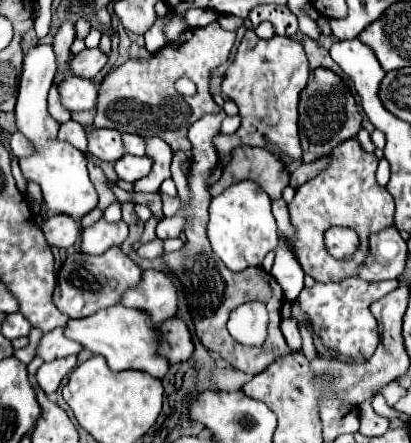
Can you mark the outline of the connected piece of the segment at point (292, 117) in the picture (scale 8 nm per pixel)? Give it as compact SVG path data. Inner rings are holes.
M246 30L238 54L230 64L222 92L230 96L238 108L242 126L231 135L218 134L214 144L220 154L220 166L228 166L232 150L238 146L266 146L276 144L292 158L302 158L302 146L298 138L298 98L310 76L308 58L300 42L286 36L272 36L270 40L258 38L252 30Z

